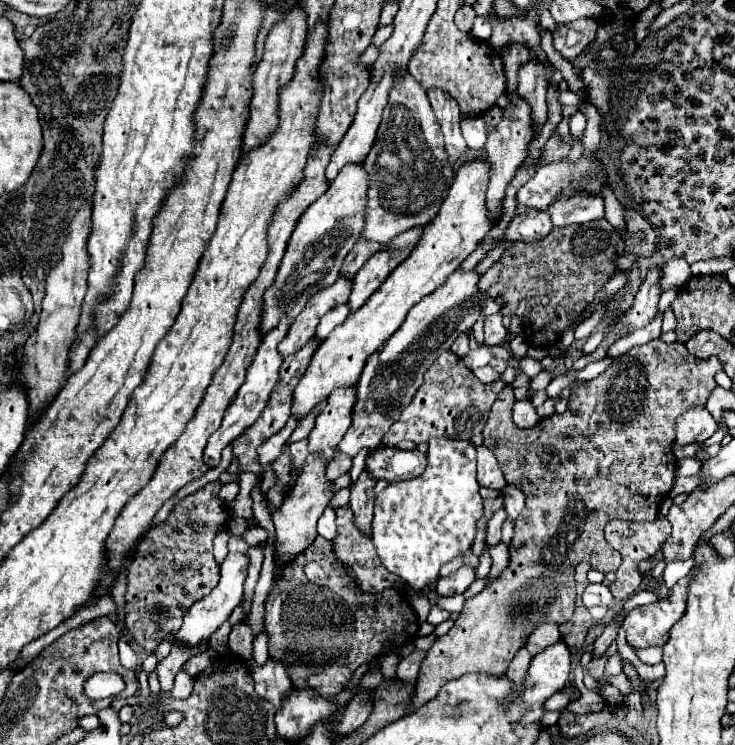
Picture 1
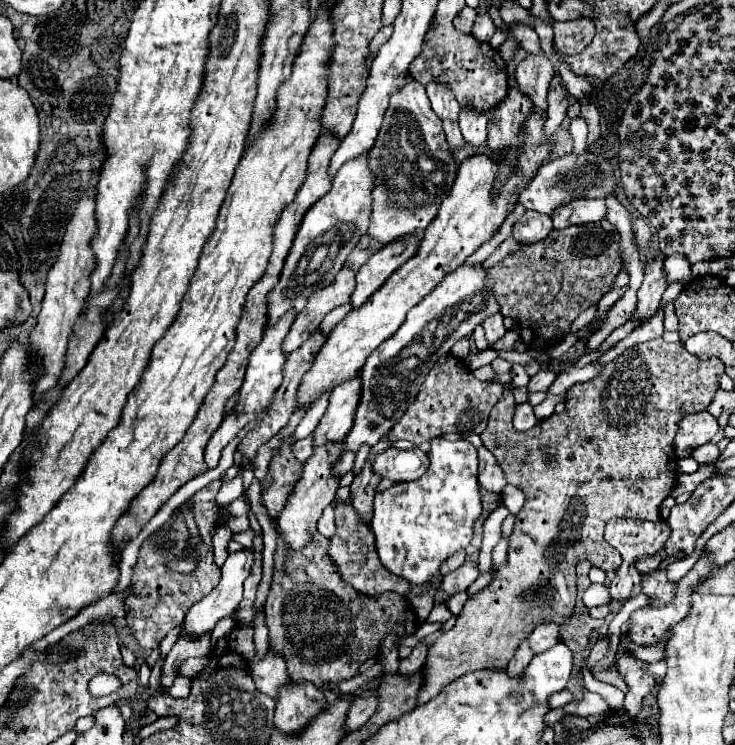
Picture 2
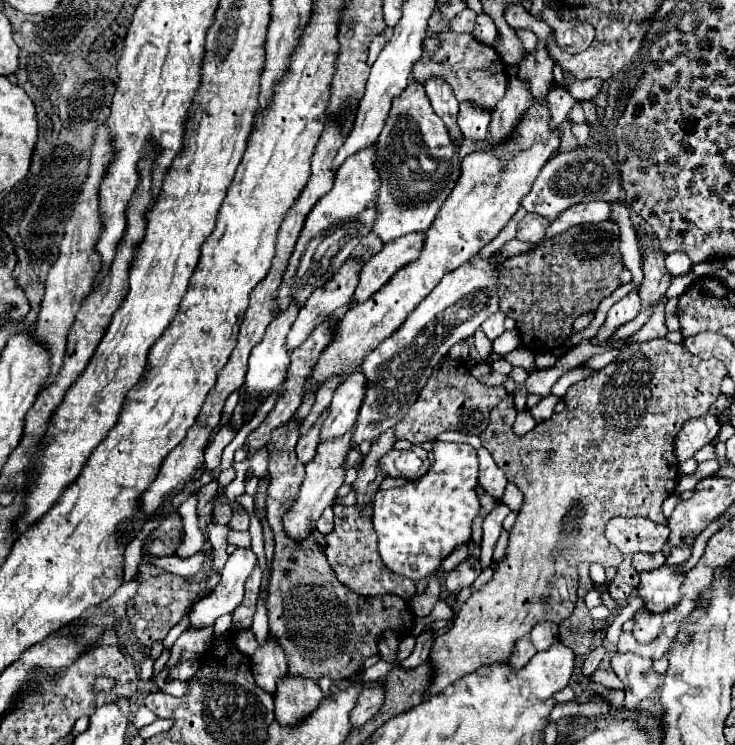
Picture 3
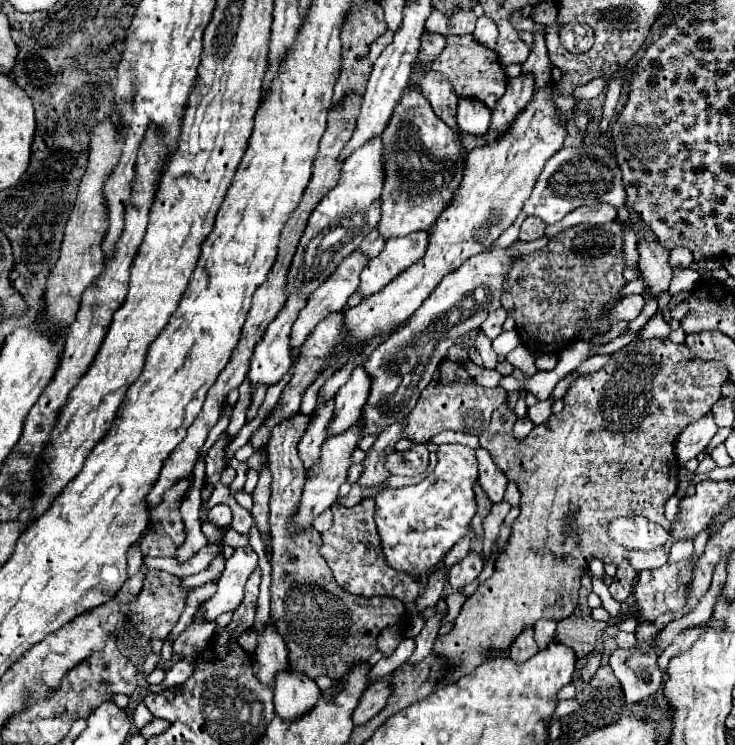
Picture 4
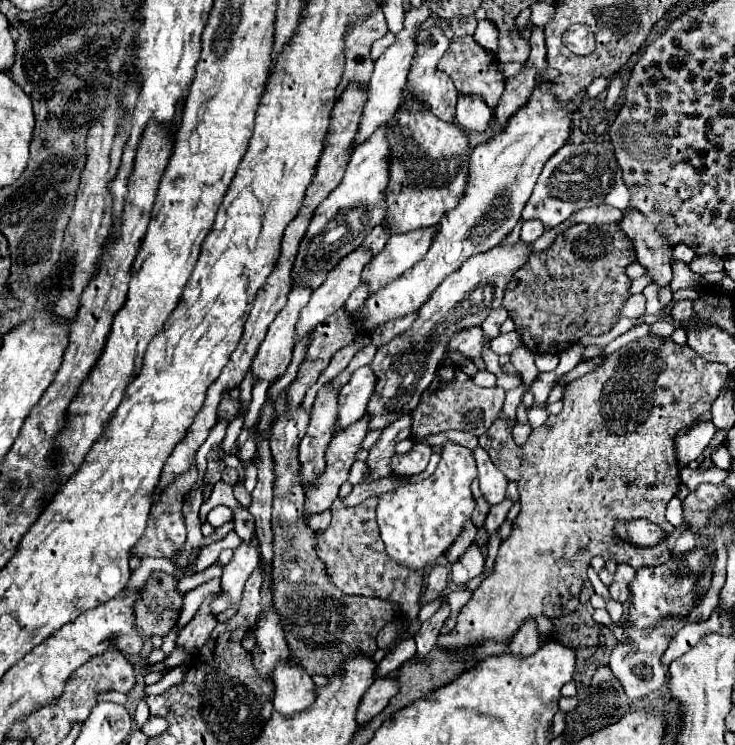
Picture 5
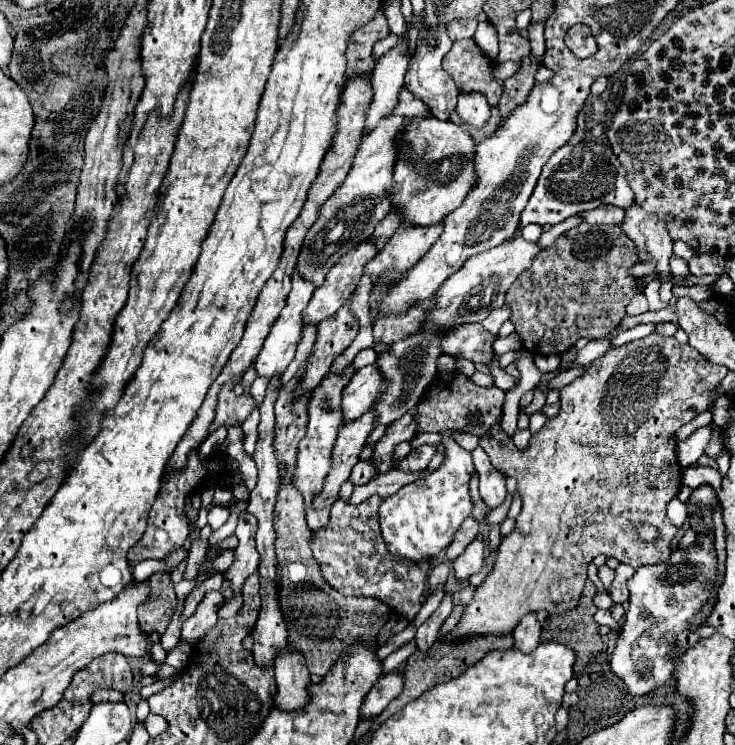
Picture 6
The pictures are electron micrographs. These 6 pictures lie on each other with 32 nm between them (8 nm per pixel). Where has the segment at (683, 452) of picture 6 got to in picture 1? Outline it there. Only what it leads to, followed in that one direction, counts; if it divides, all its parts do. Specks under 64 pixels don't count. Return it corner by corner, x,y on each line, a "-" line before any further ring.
706,408
690,410
682,414
676,422
676,440
674,446
688,446
696,442
708,440
718,430
716,420
710,416

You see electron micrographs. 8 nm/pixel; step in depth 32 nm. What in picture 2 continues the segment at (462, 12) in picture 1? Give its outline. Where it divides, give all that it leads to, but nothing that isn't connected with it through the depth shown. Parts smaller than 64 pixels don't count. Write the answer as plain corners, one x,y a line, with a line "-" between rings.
466,6
462,12
458,12
458,16
452,20
452,24
454,24
454,28
460,30
460,32
472,32
474,18
476,18
476,10
472,10
472,8

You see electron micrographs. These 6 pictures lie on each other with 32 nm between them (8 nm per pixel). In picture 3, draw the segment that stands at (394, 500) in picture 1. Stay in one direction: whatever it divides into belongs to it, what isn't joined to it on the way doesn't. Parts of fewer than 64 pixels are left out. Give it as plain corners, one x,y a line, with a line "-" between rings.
434,442
434,466
418,482
406,484
402,488
378,490
374,496
374,530
378,534
378,550
384,564
396,572
420,582
430,574
438,572
442,560
462,542
468,542
472,536
472,520
476,518
480,504
476,496
478,486
478,458
476,450
470,444
450,444

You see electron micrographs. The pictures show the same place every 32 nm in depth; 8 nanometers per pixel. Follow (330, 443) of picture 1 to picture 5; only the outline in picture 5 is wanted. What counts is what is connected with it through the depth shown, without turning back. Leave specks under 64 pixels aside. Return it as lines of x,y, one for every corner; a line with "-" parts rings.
370,366
358,368
352,378
342,386
340,398
338,398
338,410
340,410
340,422
338,430
344,426
350,426
352,422
360,420
366,414
366,406
376,390
376,374

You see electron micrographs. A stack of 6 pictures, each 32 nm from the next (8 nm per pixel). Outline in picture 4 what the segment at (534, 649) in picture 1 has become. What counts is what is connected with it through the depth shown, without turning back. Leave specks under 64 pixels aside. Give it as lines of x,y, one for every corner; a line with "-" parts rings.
540,620
534,624
536,626
536,642
538,642
538,648
546,648
552,640
554,640
554,634
556,634
556,624
552,620

